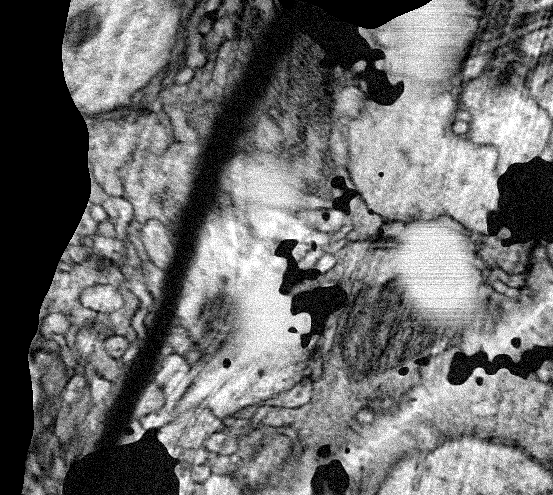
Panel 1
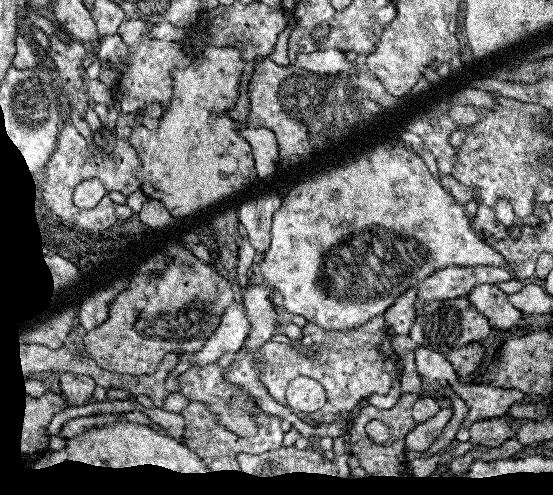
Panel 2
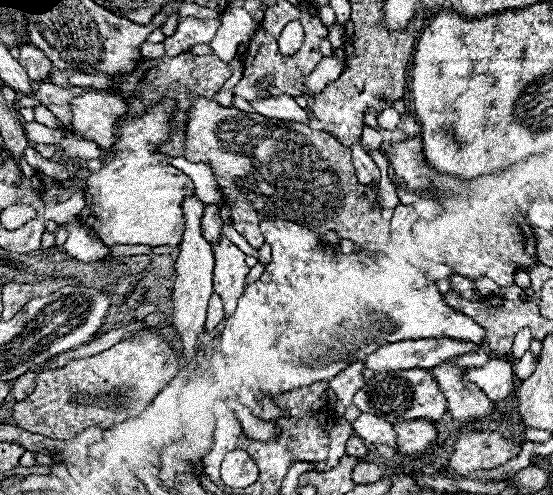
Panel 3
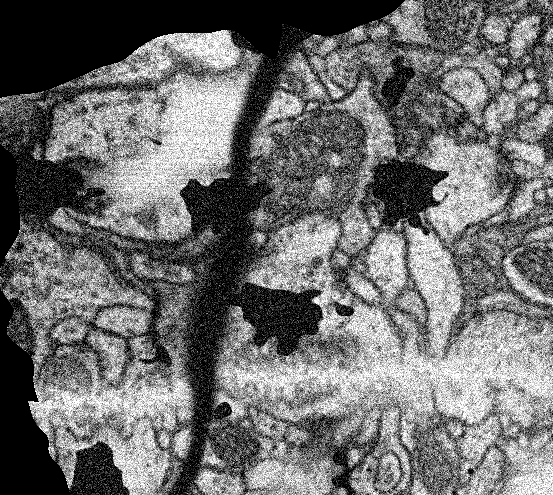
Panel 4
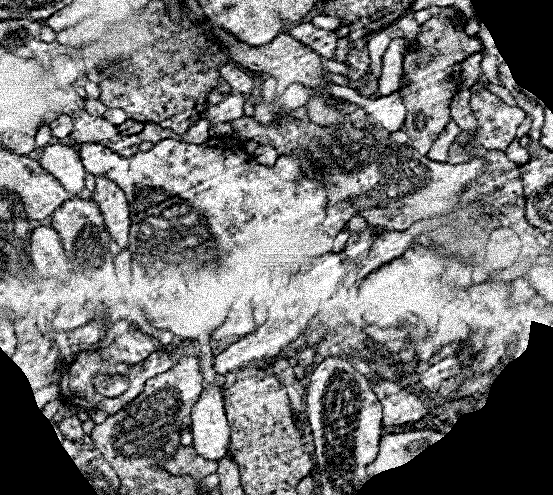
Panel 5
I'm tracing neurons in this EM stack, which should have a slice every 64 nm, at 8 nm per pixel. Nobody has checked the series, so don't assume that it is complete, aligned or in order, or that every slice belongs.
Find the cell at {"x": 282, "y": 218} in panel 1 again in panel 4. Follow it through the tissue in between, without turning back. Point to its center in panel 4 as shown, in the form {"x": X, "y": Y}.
{"x": 384, "y": 257}

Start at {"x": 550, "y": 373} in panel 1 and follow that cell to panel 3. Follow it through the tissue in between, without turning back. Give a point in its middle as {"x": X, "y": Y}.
{"x": 336, "y": 33}

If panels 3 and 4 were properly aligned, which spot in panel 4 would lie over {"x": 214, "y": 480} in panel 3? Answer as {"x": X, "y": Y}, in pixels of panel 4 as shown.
{"x": 409, "y": 475}

